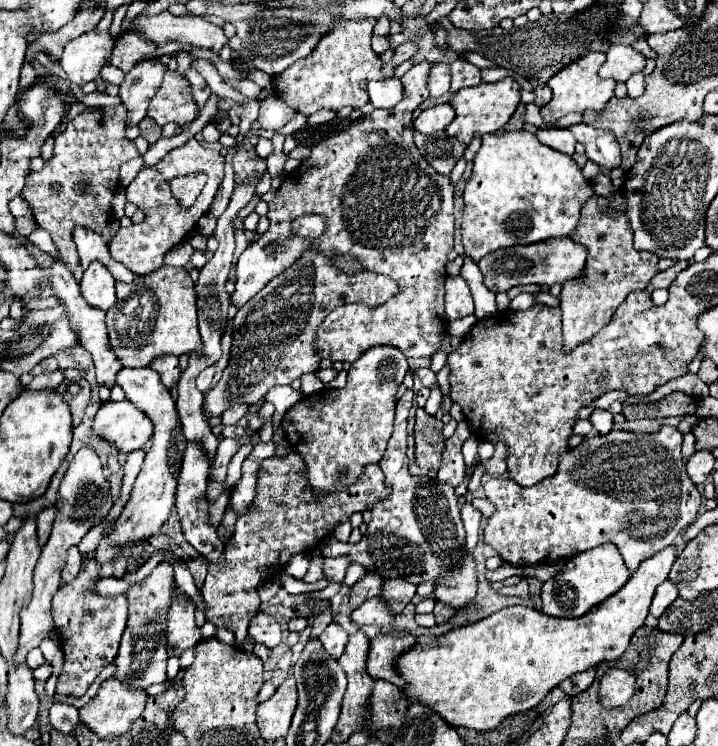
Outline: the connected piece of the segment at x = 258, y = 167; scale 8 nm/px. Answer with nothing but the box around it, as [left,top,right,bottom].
[234,146,266,182]

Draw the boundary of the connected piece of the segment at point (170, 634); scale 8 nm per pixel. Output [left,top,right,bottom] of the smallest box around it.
[166,586,202,654]

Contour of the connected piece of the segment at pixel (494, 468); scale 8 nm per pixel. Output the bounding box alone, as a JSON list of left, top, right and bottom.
[484,442,508,474]

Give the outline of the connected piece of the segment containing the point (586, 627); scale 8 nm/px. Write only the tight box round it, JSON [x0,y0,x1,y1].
[396,544,678,730]

